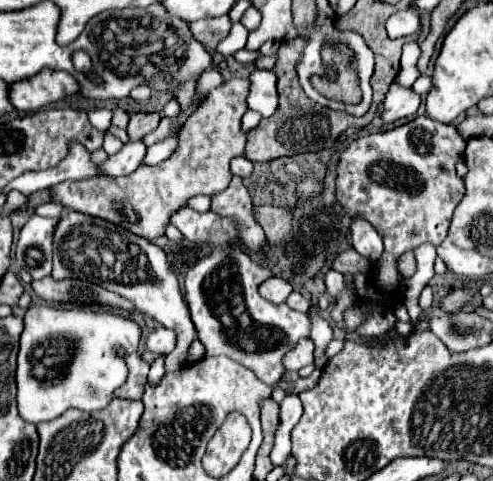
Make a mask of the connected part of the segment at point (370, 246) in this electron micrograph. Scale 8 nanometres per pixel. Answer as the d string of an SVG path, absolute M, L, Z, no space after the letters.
M352 218L352 246L358 254L368 258L370 262L376 262L382 254L382 238L378 236L372 226L362 218Z

